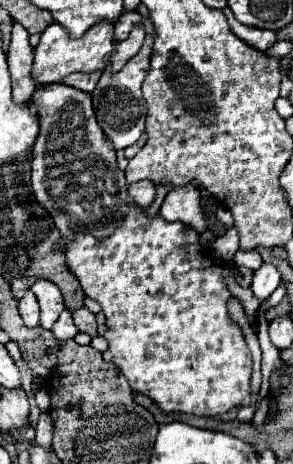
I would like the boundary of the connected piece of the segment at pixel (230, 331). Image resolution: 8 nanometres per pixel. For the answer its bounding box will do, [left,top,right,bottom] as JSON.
[65,202,253,416]

